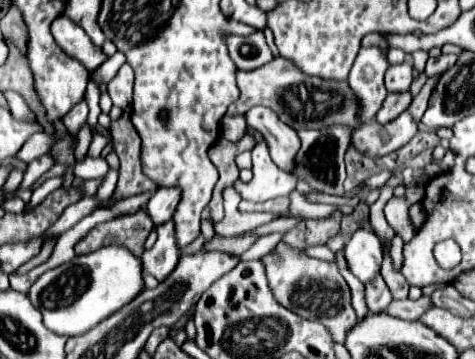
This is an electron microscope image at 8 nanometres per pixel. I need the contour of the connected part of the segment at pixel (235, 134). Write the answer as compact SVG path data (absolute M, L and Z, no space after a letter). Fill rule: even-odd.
M225 116L221 120L221 136L229 142L239 142L245 134L245 116Z

